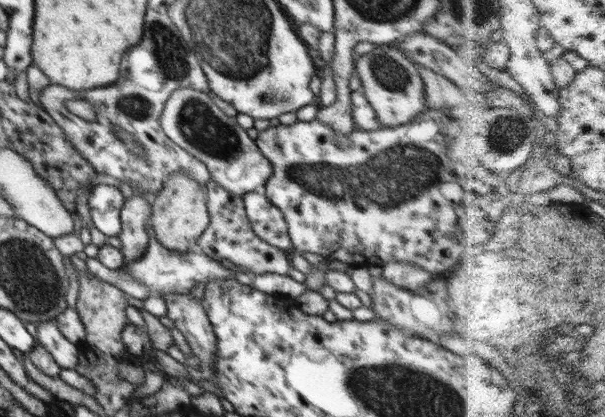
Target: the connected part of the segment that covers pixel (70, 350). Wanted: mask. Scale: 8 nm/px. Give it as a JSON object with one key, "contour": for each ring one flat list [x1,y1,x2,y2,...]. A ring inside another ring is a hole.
{"contour":[[51,320,37,324,36,343,51,353,60,368,74,369,77,365,79,346,69,342]]}

